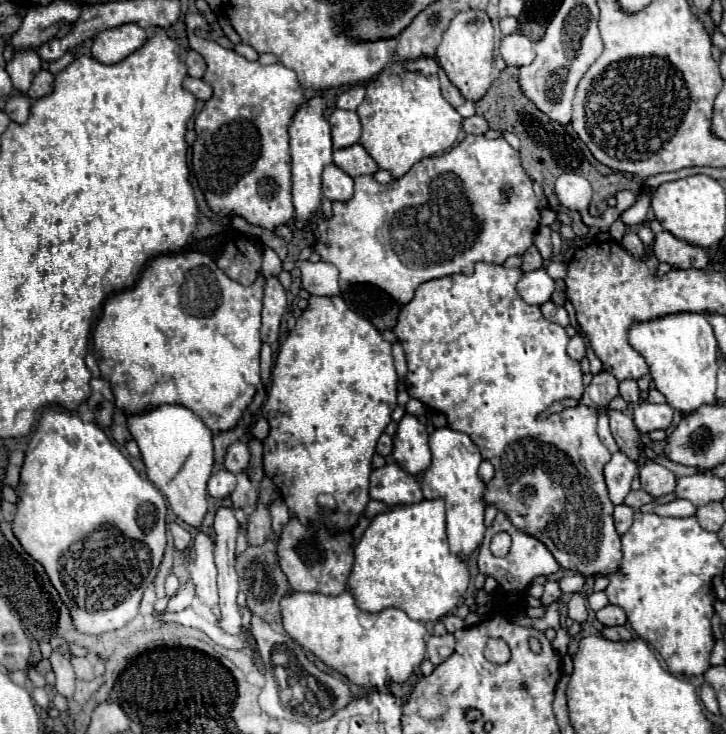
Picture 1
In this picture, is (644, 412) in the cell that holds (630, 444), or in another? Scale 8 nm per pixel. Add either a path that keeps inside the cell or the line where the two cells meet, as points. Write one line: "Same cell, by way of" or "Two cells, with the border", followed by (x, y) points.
Two cells, with the border (630, 413), (634, 425), (636, 425), (638, 431), (641, 434)

